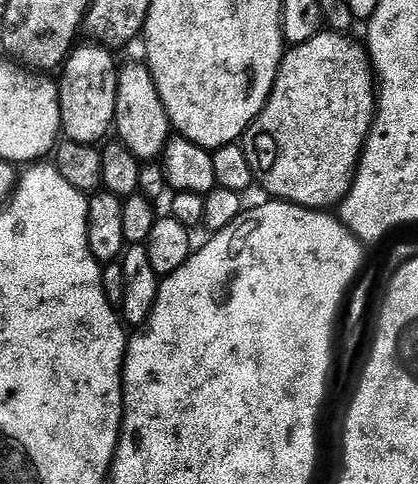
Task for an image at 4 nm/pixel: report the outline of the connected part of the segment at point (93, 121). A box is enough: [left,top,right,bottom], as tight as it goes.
[60,43,121,145]

